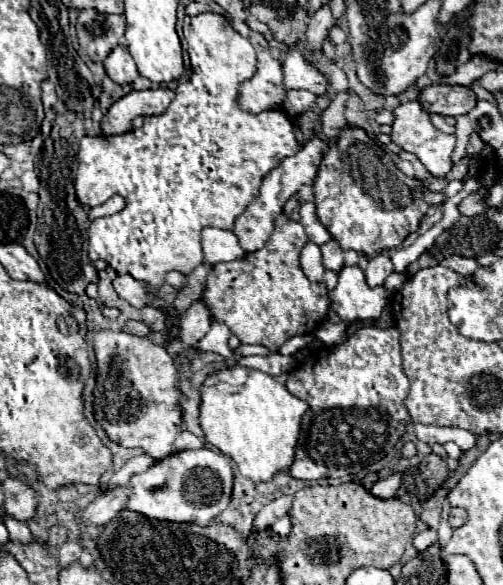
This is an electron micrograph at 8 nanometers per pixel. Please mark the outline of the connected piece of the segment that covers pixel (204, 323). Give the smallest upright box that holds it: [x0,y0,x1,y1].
[181,300,211,346]

